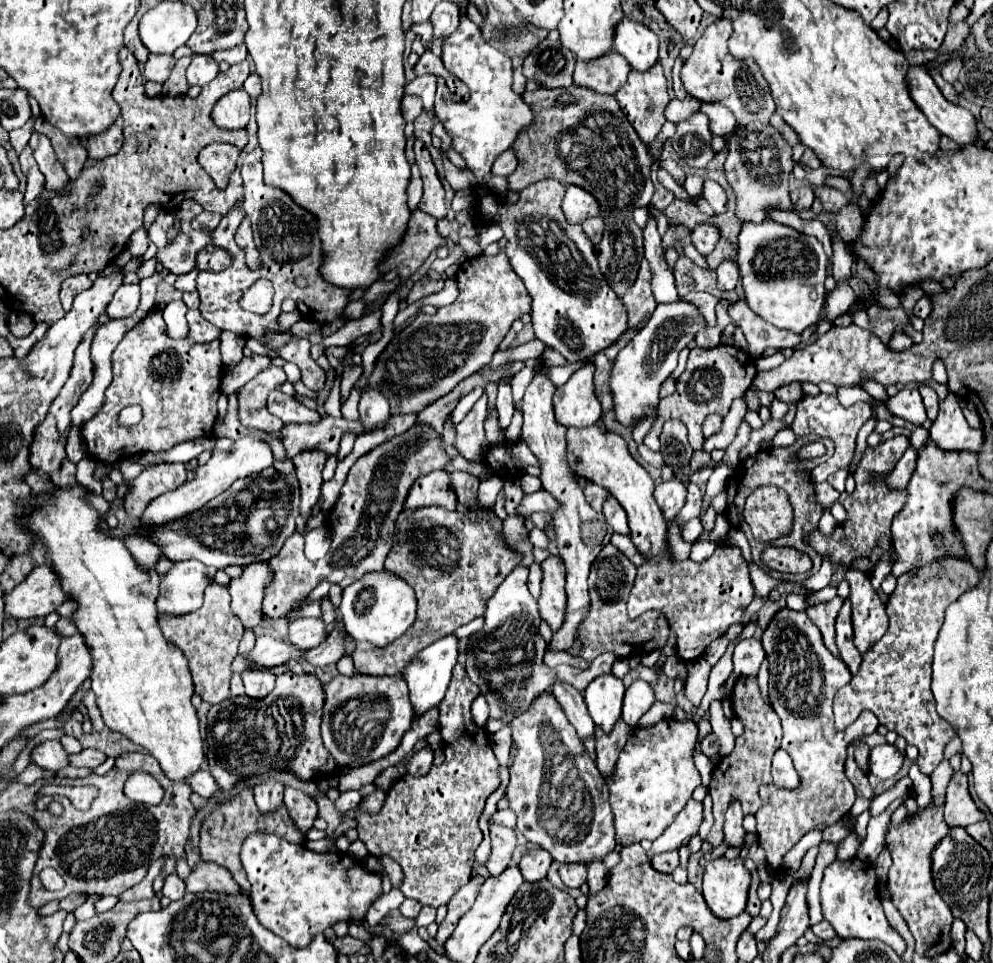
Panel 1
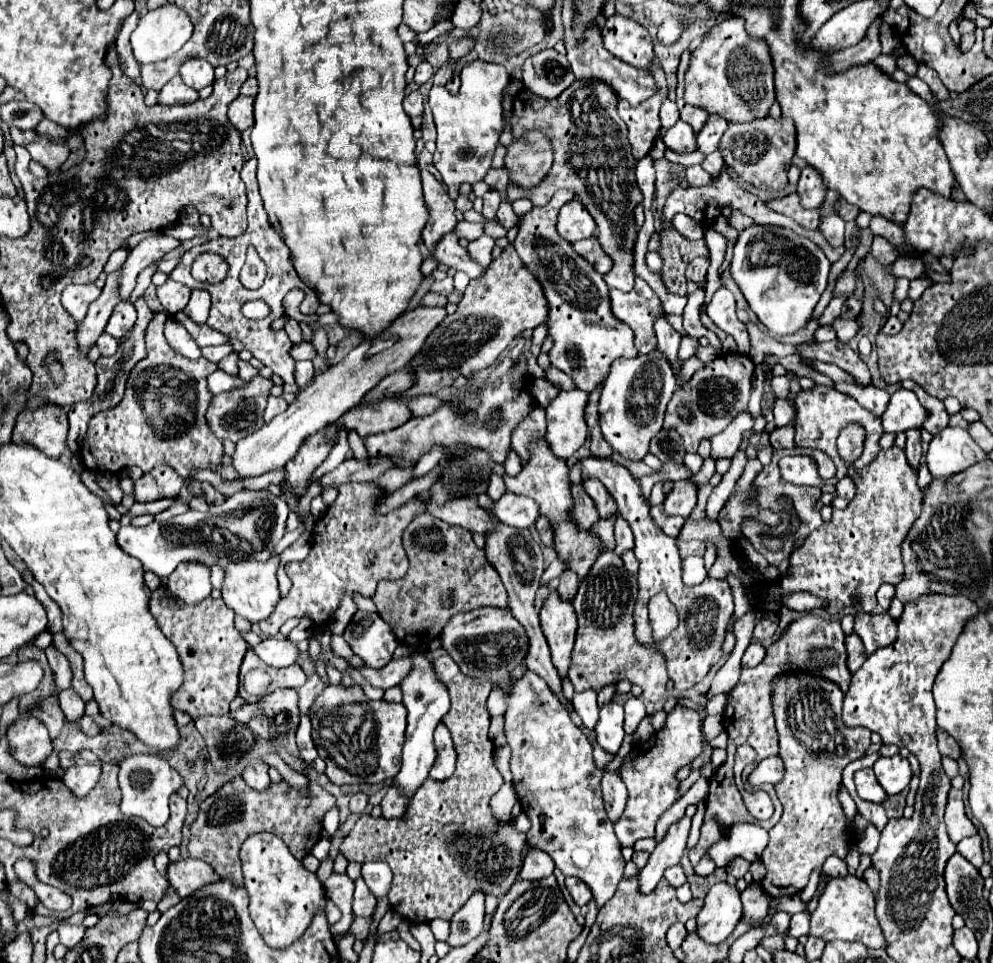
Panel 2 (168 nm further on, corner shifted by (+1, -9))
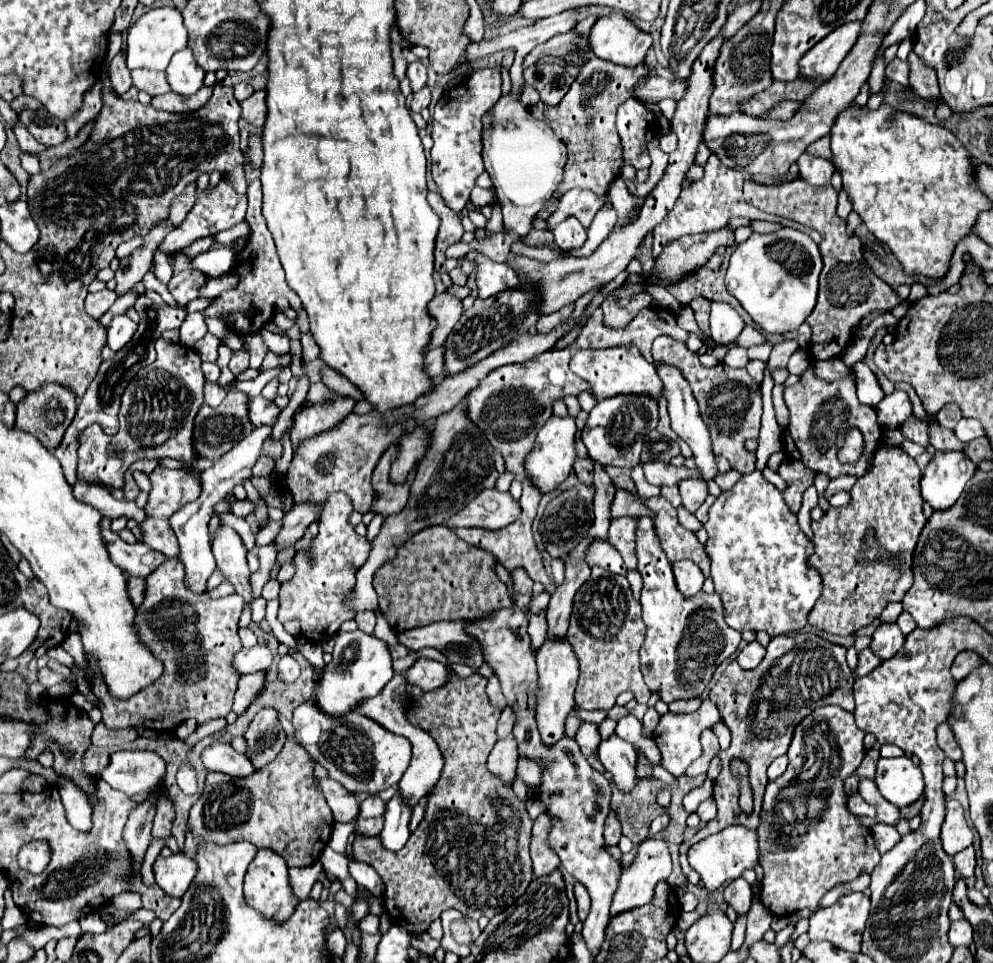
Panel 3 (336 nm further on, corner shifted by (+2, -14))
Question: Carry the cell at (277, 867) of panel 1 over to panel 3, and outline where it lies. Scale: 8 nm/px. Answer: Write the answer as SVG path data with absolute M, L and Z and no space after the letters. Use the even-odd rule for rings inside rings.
M257 850L253 862L249 864L249 870L245 872L245 902L265 914L265 918L273 918L275 922L285 922L293 916L297 904L301 902L295 894L293 888L289 884L289 874L287 874L287 866L285 860L273 852L273 850Z

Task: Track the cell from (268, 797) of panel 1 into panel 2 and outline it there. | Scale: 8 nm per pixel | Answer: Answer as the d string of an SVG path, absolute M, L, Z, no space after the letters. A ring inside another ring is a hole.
M252 761L250 765L246 765L242 769L242 779L252 787L252 789L266 789L266 785L270 785L270 777L268 777L268 765L262 761Z

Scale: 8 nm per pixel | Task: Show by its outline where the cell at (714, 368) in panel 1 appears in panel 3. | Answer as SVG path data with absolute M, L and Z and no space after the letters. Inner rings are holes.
M659 336L653 342L654 364L661 362L671 362L677 366L687 382L691 384L691 390L697 392L697 402L701 410L701 418L709 428L711 442L713 442L713 454L715 456L725 456L731 464L733 470L739 474L749 474L755 470L755 454L745 450L745 440L747 438L757 438L759 436L759 426L761 426L761 388L755 384L755 380L747 374L745 368L731 368L723 362L719 362L713 368L703 368L699 364L699 358L695 352L687 350L683 342L677 342L675 338L669 336Z

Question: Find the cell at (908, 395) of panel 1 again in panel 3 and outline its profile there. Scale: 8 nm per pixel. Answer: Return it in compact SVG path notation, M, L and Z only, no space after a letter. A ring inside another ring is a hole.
M895 390L893 394L885 396L875 410L877 410L879 426L883 430L901 428L901 422L905 422L905 418L909 418L913 414L913 406L903 390Z

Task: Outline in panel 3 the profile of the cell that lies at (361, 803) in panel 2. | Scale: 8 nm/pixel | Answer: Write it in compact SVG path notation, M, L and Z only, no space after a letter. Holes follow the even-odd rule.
M369 796L361 802L361 810L359 810L359 818L373 818L385 812L385 802L379 796Z

